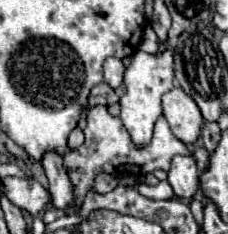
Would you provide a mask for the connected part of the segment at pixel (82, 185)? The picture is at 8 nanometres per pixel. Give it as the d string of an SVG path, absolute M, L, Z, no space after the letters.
M96 105L88 111L88 125L83 130L85 135L84 143L80 149L68 151L64 155L64 167L70 169L70 181L74 185L74 199L80 205L84 195L88 193L88 187L92 187L94 177L98 173L110 173L110 175L120 175L120 173L130 173L130 175L148 175L154 169L164 169L168 171L170 161L174 155L188 155L188 147L170 131L168 123L164 117L160 117L154 125L154 135L152 141L144 147L136 147L126 131L126 127L122 125L122 121L118 117L112 117L104 105Z

